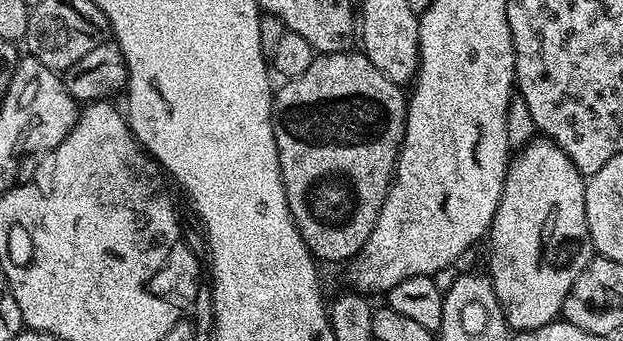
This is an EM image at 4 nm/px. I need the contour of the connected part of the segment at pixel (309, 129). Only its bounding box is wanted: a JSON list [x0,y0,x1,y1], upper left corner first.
[273,50,406,261]

